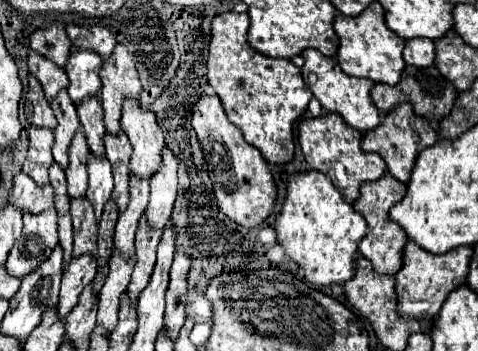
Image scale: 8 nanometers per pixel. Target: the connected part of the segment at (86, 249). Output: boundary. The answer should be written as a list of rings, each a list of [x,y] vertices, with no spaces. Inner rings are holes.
[[[72,199],[70,201],[70,215],[74,223],[74,251],[72,257],[78,255],[92,255],[96,257],[96,239],[98,227],[94,219],[94,209],[88,199]]]

